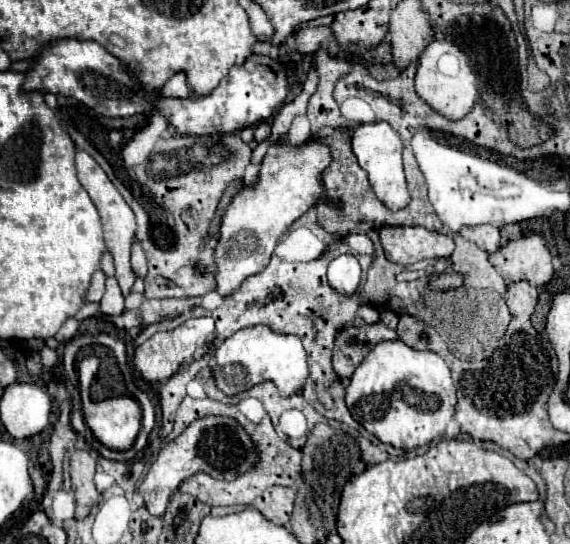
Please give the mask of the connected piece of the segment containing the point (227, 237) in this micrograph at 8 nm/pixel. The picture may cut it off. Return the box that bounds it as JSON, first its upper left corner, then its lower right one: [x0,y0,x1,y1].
[214,136,342,296]

